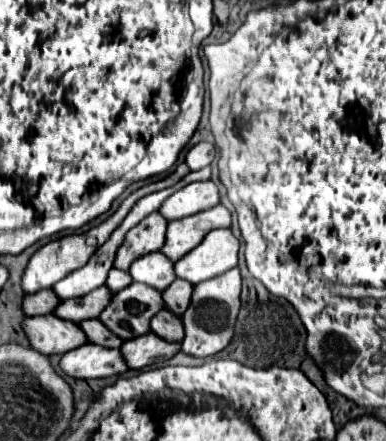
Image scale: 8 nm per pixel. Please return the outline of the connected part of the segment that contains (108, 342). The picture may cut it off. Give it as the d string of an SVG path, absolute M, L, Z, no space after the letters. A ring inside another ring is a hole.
M83 320L77 326L85 332L87 342L91 342L91 344L99 344L105 348L119 348L123 344L123 340L117 338L113 332L109 332L99 320Z

